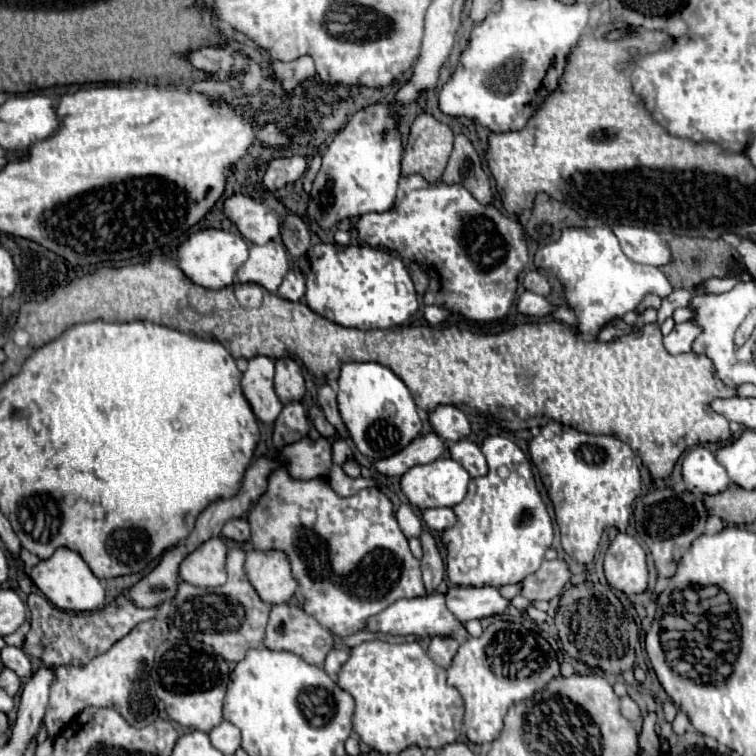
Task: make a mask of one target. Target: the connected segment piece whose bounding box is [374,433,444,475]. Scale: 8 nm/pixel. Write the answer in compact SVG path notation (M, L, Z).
M428 433L424 437L416 437L408 447L398 451L398 455L392 455L390 459L378 459L374 461L374 469L382 475L402 475L410 467L420 463L430 463L438 457L442 457L444 445L436 433Z

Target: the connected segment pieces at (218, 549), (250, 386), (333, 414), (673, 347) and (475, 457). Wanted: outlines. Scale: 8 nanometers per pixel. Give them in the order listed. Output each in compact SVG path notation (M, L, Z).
M212 537L192 551L178 569L182 581L196 587L218 587L226 581L226 553L228 547L222 537Z
M264 355L248 359L248 369L244 371L244 377L242 377L242 391L244 391L246 399L250 401L254 415L262 423L274 423L276 417L282 411L282 403L280 403L280 399L278 399L278 395L274 391L274 381L272 379L274 379L274 359L264 357Z
M328 383L318 387L318 403L320 403L326 419L336 427L338 435L340 435L340 437L346 437L346 427L344 427L344 423L342 423L342 419L340 419L338 407L336 407L336 393L334 393L334 389L332 389Z
M692 321L680 323L668 335L664 335L664 339L662 339L664 349L668 353L686 353L686 351L692 351L692 341L696 339L698 333L700 333L700 329Z
M470 439L456 441L456 443L450 447L450 457L452 457L456 463L462 463L462 467L470 473L470 477L482 477L482 475L486 475L486 471L488 471L486 459L484 459L480 447L478 447L476 443L472 443Z

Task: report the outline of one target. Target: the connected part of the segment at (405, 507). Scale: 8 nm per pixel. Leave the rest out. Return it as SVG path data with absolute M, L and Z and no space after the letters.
M402 503L396 509L396 519L398 519L398 525L406 537L416 537L422 533L420 517L414 513L414 509L408 503Z

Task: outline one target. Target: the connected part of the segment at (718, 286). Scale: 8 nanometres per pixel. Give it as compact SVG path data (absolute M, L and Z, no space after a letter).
M737 276L709 279L702 284L702 293L724 293L732 289L738 280Z

